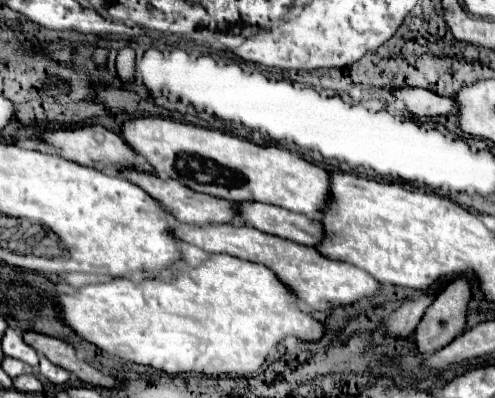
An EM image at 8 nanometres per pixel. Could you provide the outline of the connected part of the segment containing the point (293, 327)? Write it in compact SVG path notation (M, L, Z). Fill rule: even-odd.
M216 254L198 268L178 274L174 282L160 280L112 280L104 284L90 284L76 294L58 296L64 322L84 340L98 346L102 352L118 356L128 362L152 366L168 374L204 372L208 376L238 374L248 376L266 362L268 352L284 338L294 336L300 342L318 342L326 336L328 326L312 318L298 306L298 296L286 286L268 266L246 262L240 258Z

